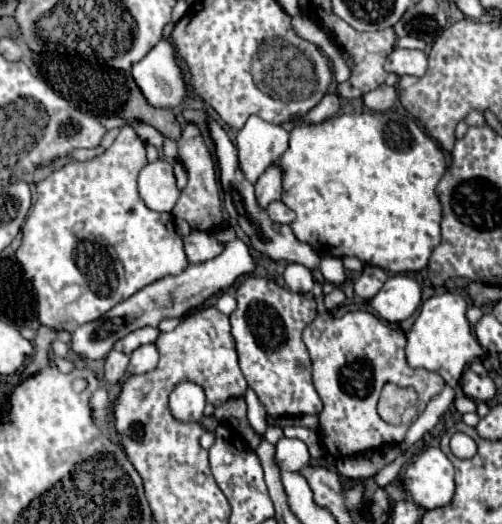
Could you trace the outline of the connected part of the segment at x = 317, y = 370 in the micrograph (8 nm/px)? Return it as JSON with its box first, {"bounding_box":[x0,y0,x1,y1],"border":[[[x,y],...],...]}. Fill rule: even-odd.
{"bounding_box":[302,311,444,457],"border":[[[328,311],[318,313],[316,319],[306,325],[302,339],[310,353],[314,387],[324,403],[324,409],[318,415],[320,439],[326,451],[334,457],[350,457],[404,439],[406,425],[388,425],[376,413],[376,403],[386,383],[416,389],[420,411],[426,407],[430,397],[444,389],[442,377],[426,369],[414,369],[406,363],[404,331],[384,325],[372,313],[354,311],[344,317],[334,317]]]}

